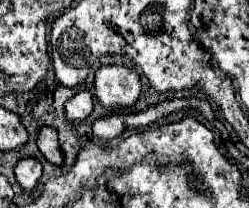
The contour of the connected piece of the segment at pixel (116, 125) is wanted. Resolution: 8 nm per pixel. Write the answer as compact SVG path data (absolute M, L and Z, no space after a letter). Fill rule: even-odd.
M110 115L104 119L94 121L94 137L98 137L100 141L112 141L118 135L122 135L124 131L124 115Z

